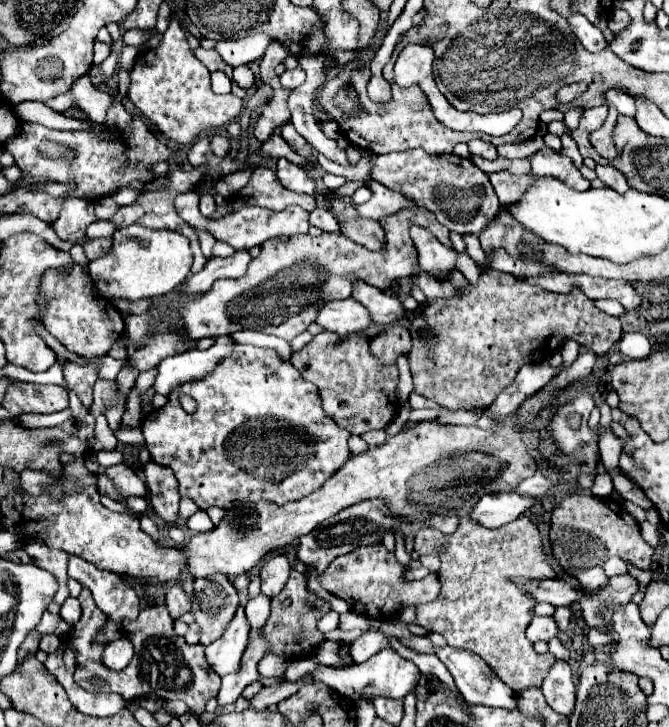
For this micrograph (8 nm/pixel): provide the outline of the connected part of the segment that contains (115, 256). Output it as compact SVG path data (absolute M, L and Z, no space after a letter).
M143 226L119 228L113 234L113 246L105 256L89 262L89 274L97 292L107 300L127 300L135 302L141 298L163 296L177 286L189 274L193 264L193 254L189 240L171 230L149 230Z

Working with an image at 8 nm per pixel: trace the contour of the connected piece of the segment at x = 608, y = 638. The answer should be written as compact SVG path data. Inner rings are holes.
M591 628L589 632L587 632L587 640L589 640L589 644L591 646L603 646L603 644L611 644L613 642L613 636L611 636L611 632L599 632L597 628Z

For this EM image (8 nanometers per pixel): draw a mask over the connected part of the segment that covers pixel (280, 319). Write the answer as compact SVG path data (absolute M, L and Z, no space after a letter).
M405 208L395 214L379 218L385 230L385 244L379 252L371 252L347 240L341 232L323 232L319 238L309 234L279 236L275 240L265 240L261 252L251 260L249 270L241 278L219 278L211 290L197 298L183 298L179 302L181 318L187 326L187 336L199 338L219 338L233 334L235 328L261 330L265 334L275 334L291 342L301 334L301 310L309 306L327 304L327 300L349 298L351 284L363 280L379 290L387 290L395 280L413 276L417 254L409 236L411 226L421 226L437 236L437 240L453 248L447 228L435 220L433 212L425 208Z

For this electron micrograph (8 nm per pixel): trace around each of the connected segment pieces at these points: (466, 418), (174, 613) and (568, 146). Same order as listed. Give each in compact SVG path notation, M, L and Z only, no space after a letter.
M443 408L439 418L437 418L441 424L477 424L479 420L479 414L475 414L473 410L447 410Z
M171 582L169 584L169 590L167 590L167 596L165 596L165 606L171 614L173 620L181 618L185 612L191 610L191 602L187 598L187 594L183 592L181 584L179 582Z
M565 132L565 134L561 136L561 142L563 142L563 148L559 150L559 152L561 152L561 156L571 158L571 162L575 164L575 168L581 168L583 158L581 158L581 154L579 154L579 150L577 150L577 144L571 140L569 132Z

